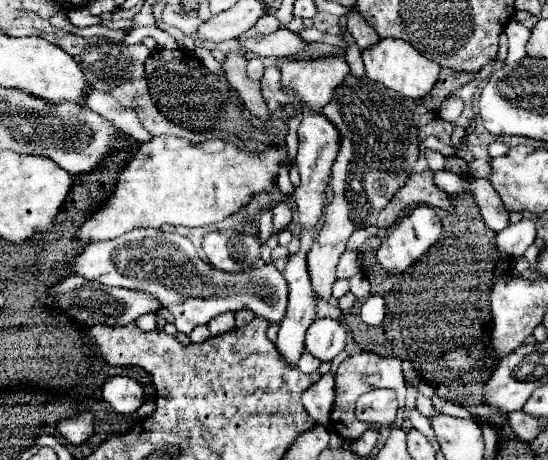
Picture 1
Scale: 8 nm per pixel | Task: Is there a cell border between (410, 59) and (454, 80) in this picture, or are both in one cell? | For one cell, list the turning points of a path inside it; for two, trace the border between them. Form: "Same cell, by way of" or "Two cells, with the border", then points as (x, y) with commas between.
Two cells, with the border (420, 100), (421, 98), (423, 98), (423, 96), (429, 95), (429, 92), (432, 91), (433, 86), (438, 82), (439, 72), (442, 70), (442, 68)

